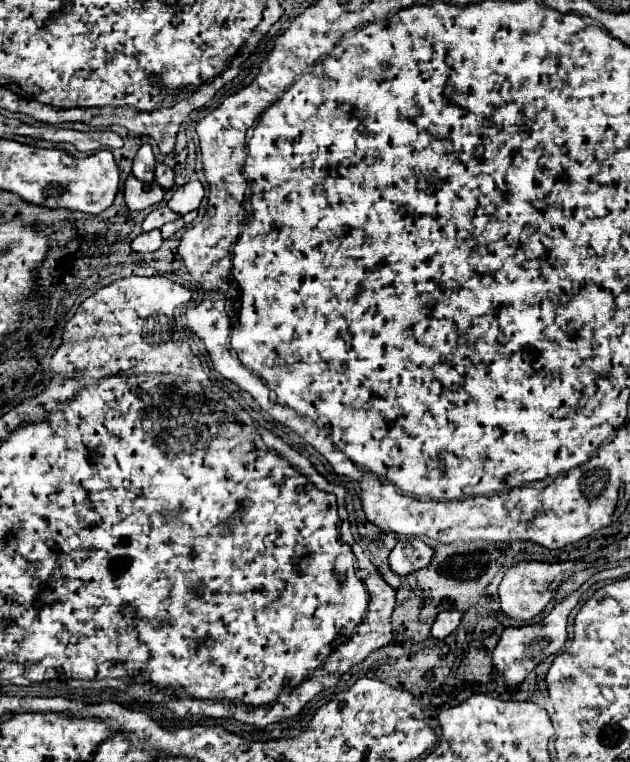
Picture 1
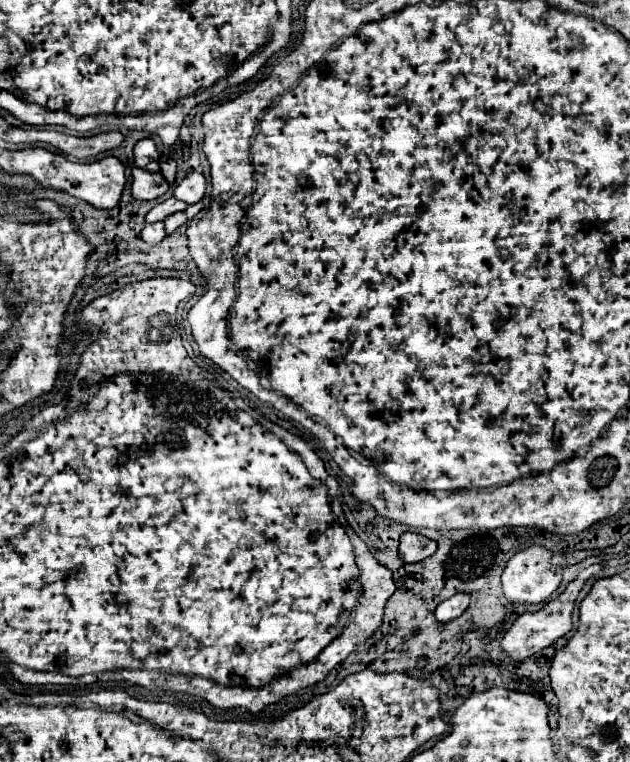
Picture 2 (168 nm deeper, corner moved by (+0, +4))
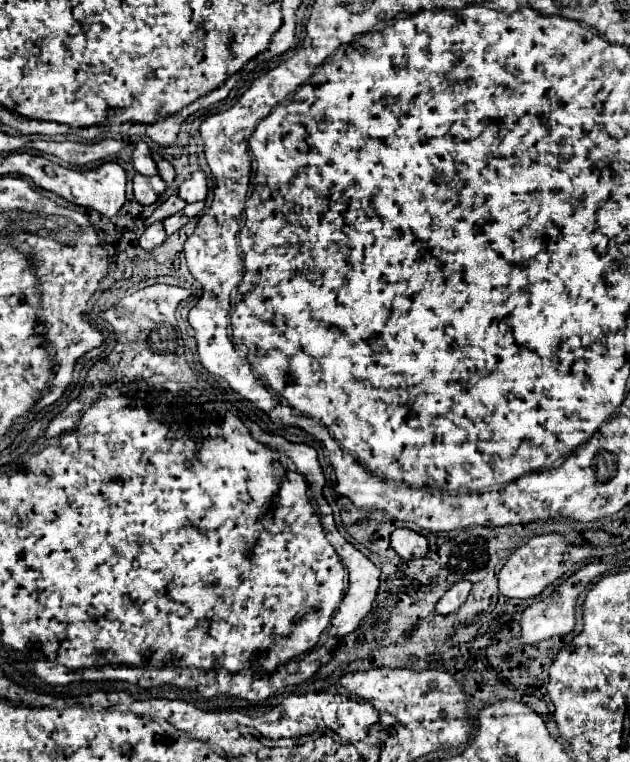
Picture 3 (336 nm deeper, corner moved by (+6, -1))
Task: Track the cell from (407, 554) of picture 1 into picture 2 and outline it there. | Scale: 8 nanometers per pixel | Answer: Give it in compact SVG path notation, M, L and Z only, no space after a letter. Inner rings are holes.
M404 533L400 537L400 559L404 563L418 563L430 557L436 551L436 541L418 535L418 533Z

